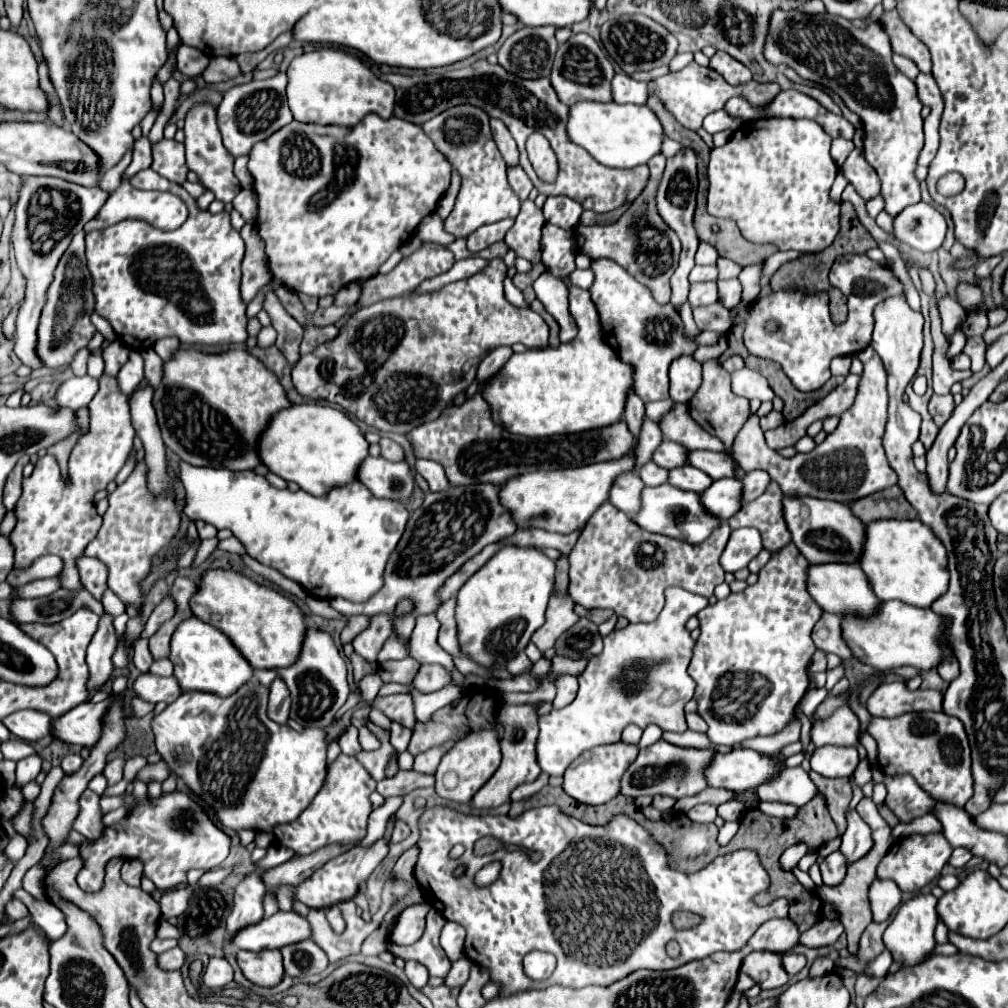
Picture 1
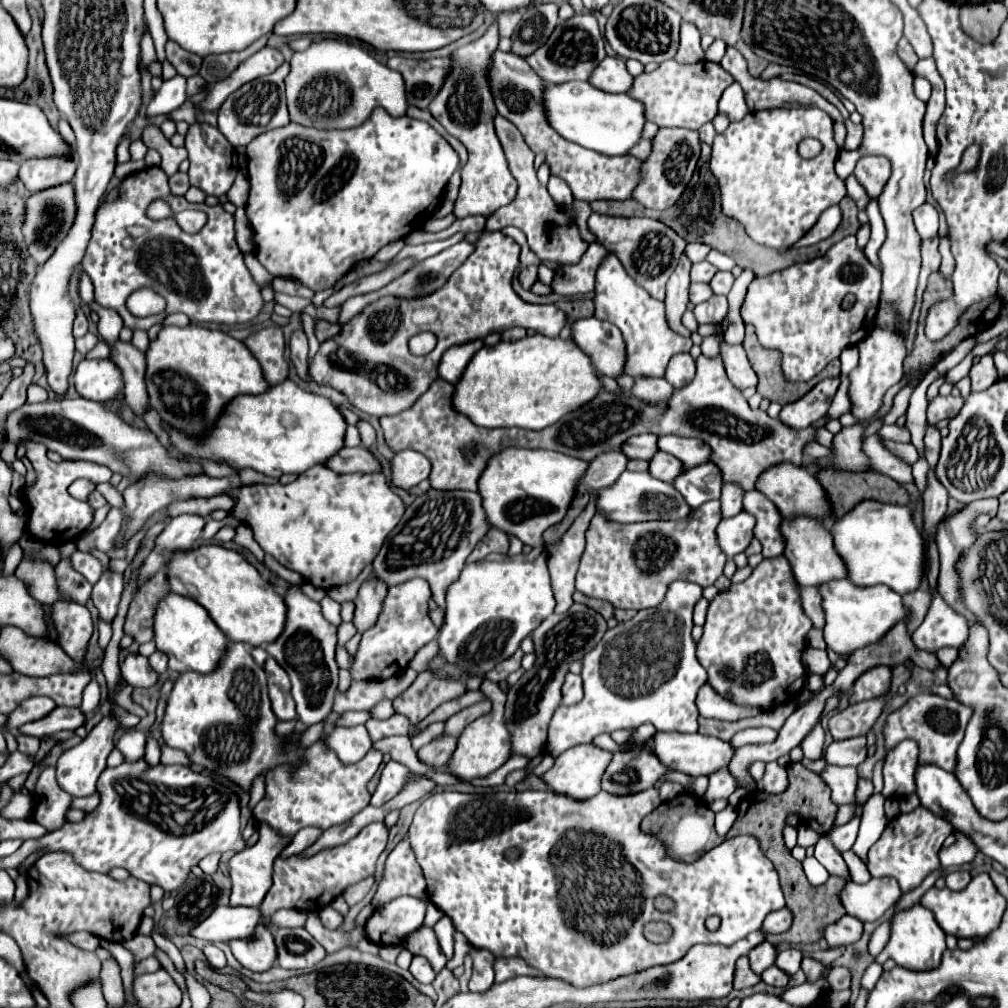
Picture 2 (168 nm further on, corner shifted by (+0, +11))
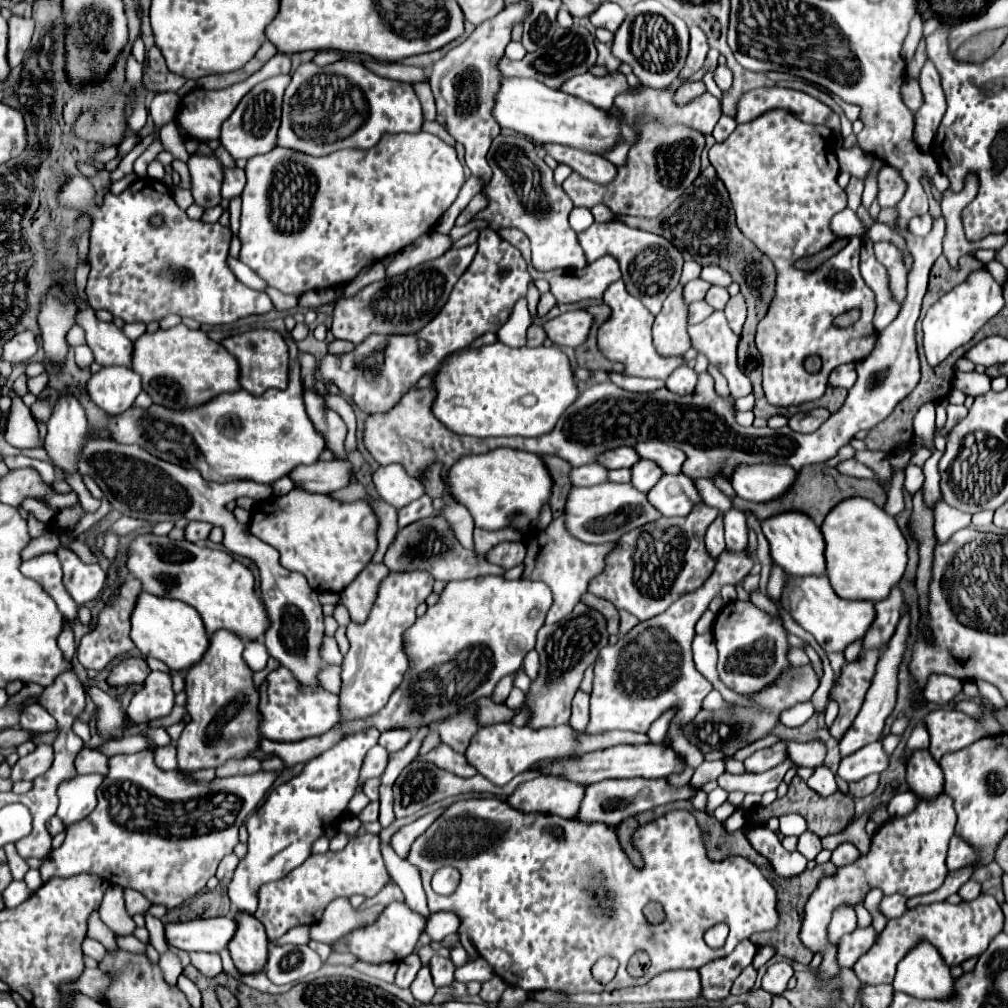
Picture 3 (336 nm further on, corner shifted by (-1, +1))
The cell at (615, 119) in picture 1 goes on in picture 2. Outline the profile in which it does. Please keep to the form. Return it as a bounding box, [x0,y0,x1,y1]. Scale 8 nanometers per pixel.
[546,81,644,155]

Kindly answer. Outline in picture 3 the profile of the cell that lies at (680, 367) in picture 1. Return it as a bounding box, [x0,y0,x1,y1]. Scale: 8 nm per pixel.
[667,365,697,395]

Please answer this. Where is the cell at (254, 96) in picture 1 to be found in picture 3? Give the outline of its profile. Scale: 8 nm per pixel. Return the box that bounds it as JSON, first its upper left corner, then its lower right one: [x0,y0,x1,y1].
[221,75,289,159]

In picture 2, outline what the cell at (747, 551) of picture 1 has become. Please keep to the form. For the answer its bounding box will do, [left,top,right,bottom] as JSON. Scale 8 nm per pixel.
[716,511,756,559]

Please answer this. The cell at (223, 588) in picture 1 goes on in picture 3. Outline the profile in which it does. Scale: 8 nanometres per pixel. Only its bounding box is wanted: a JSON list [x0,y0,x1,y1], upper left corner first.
[125,533,269,639]

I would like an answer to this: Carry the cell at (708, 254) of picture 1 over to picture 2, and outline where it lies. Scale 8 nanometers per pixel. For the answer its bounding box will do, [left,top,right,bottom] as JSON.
[686,243,710,263]

